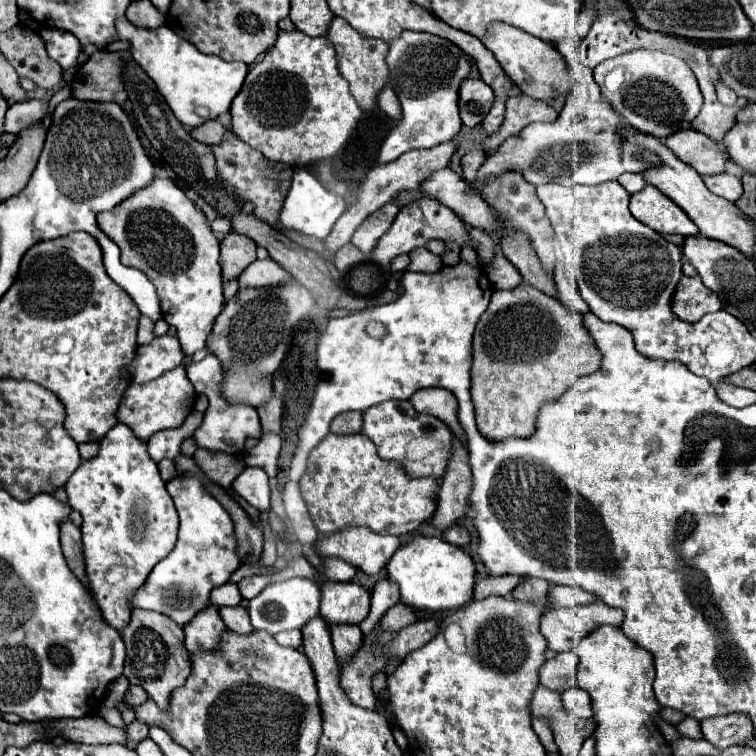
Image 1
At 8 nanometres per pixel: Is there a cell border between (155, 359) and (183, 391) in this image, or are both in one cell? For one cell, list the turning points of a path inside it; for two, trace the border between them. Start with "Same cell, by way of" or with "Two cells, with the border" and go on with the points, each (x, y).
Two cells, with the border (132, 382), (139, 384), (151, 382), (151, 380), (163, 376), (165, 372), (170, 372), (173, 368), (178, 368), (185, 364)

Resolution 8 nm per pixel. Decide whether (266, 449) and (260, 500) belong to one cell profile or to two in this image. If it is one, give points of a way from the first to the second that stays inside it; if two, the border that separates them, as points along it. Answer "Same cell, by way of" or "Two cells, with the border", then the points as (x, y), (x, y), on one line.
Two cells, with the border (246, 466), (259, 467), (260, 469), (265, 470), (265, 472), (268, 474), (268, 477), (271, 478)

